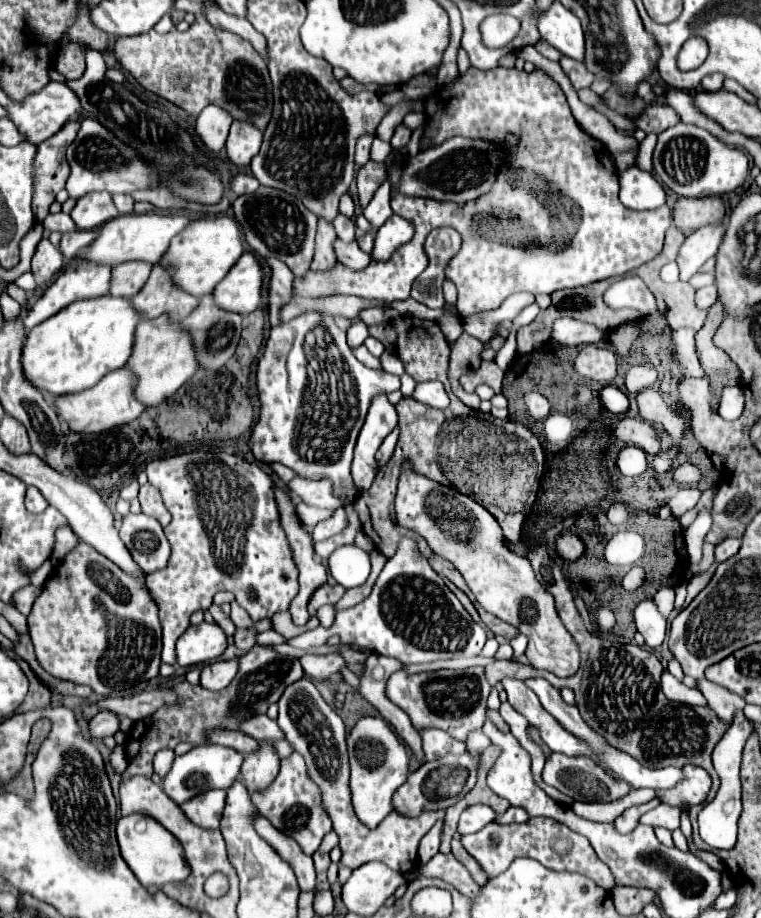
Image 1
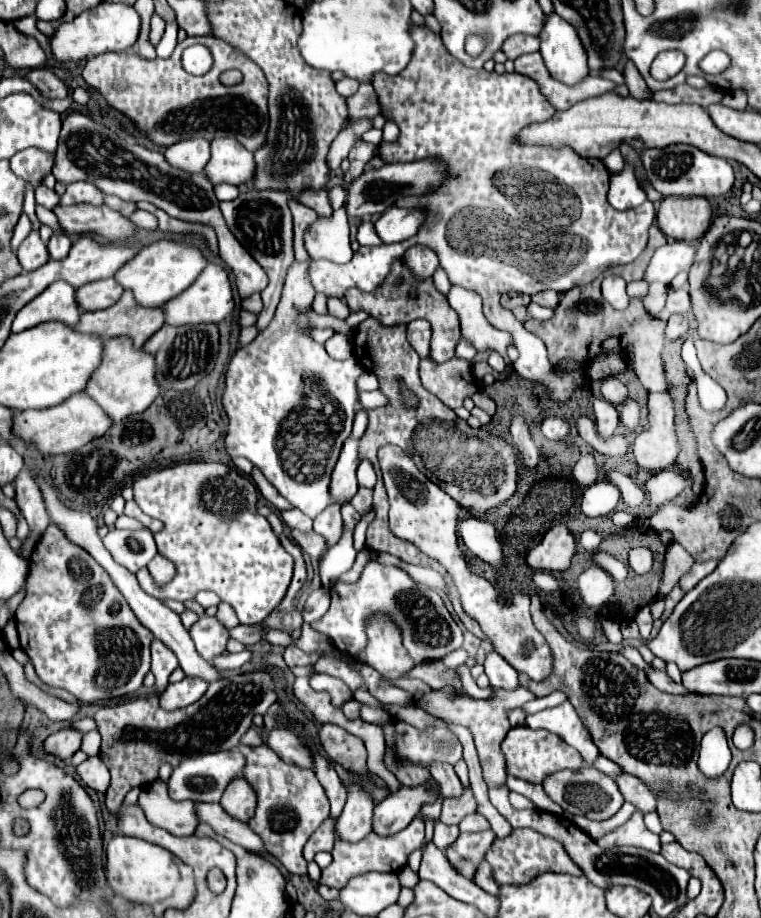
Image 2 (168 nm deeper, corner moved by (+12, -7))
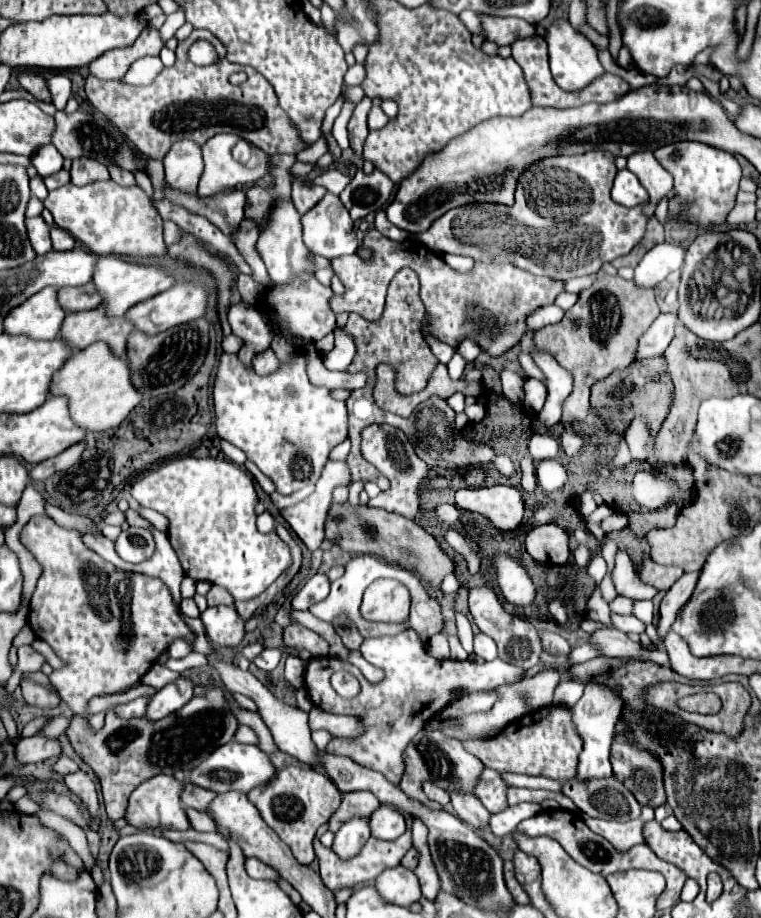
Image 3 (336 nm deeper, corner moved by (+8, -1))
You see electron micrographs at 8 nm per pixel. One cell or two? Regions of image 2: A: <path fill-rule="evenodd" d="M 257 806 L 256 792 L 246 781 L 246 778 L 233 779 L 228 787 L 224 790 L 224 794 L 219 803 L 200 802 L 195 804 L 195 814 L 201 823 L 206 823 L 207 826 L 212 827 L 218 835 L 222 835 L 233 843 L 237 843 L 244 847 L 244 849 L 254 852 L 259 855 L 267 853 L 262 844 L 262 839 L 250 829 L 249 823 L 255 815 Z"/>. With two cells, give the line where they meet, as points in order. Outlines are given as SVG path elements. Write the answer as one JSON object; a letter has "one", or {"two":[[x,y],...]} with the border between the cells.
{"A":{"two":[[219,802],[221,808],[227,814],[246,823]]}}

